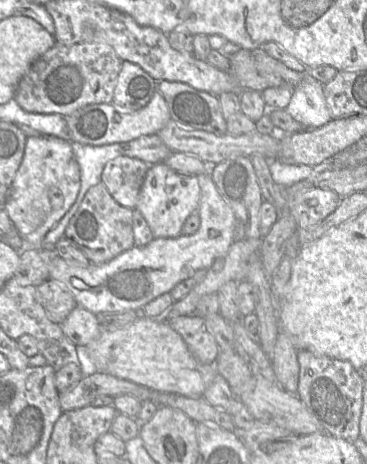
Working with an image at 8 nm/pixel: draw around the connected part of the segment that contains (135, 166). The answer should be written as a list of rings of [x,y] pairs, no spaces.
[[[119,156],[105,164],[101,182],[118,204],[134,209],[149,167],[140,159]]]

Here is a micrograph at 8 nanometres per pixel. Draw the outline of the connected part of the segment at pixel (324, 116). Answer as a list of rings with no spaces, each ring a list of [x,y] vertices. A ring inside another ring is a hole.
[[[305,72],[285,108],[306,129],[319,128],[332,120],[327,106],[324,85]]]

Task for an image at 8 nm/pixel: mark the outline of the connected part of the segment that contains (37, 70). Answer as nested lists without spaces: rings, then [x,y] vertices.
[[[104,43],[55,44],[35,60],[18,83],[15,101],[26,112],[64,117],[91,104],[112,103],[122,60]]]

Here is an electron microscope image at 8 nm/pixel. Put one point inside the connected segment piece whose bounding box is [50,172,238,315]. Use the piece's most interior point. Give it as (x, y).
(140, 274)

